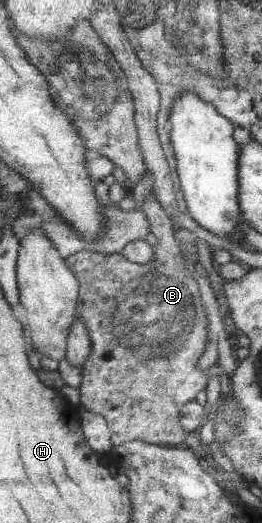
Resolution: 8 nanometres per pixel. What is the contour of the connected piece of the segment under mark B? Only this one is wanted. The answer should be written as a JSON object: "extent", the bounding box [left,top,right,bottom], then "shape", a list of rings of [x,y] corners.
{"extent":[66,190,209,446],"shape":[[[153,190],[142,201],[142,211],[150,220],[152,233],[157,238],[155,260],[142,264],[131,262],[122,252],[107,254],[92,253],[91,250],[66,258],[67,266],[80,282],[76,320],[78,317],[86,322],[92,340],[92,351],[85,363],[83,384],[79,389],[81,406],[106,420],[111,430],[111,443],[115,446],[134,440],[155,445],[183,442],[188,433],[176,426],[179,412],[185,404],[195,401],[199,392],[205,391],[209,378],[208,374],[197,369],[209,340],[209,329],[197,282],[183,265],[183,257],[187,254],[178,245],[170,214],[155,199]]]}

